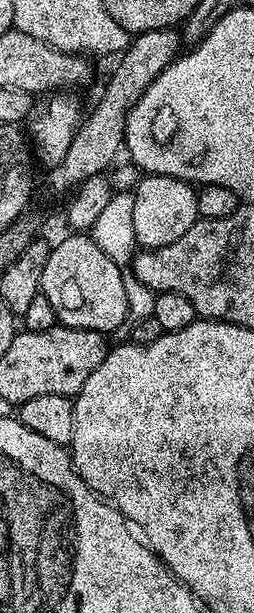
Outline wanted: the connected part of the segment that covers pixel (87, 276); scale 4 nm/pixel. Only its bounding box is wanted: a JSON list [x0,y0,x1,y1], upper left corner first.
[40,232,130,335]

